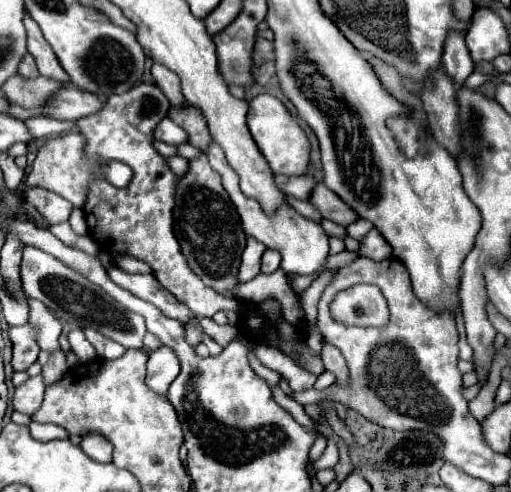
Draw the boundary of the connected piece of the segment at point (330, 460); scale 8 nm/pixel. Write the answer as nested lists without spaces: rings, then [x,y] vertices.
[[[329,438],[327,439],[327,446],[321,458],[314,462],[315,473],[322,469],[333,468],[337,464],[338,460],[339,454],[336,442]]]

